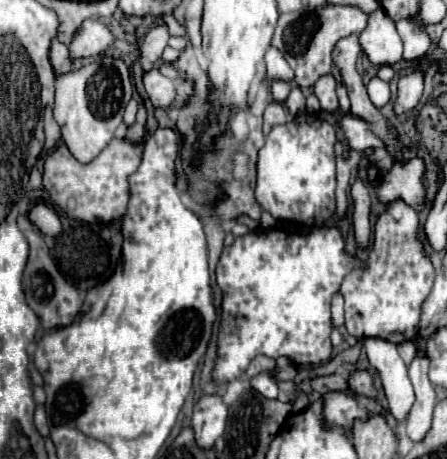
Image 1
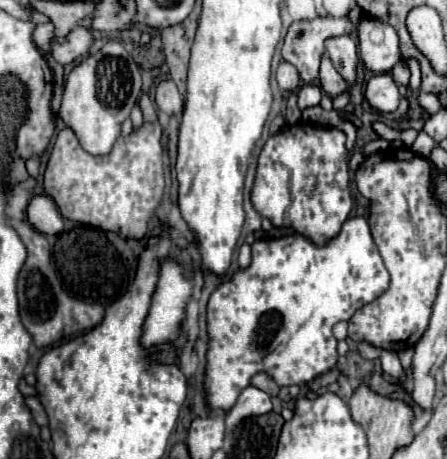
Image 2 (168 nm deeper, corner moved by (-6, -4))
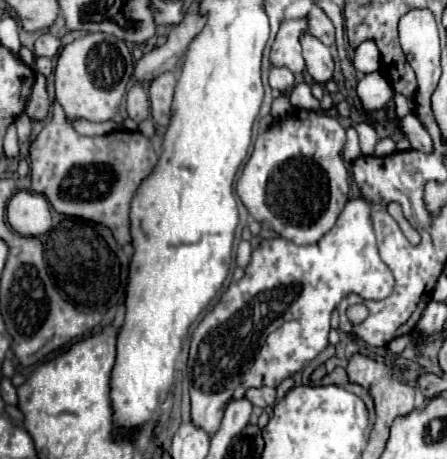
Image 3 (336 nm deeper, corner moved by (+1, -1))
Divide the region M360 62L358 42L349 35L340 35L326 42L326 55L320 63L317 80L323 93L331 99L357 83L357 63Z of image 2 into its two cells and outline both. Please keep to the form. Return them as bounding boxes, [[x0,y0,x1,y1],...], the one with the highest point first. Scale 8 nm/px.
[[326,35,360,86],[317,55,348,99]]

